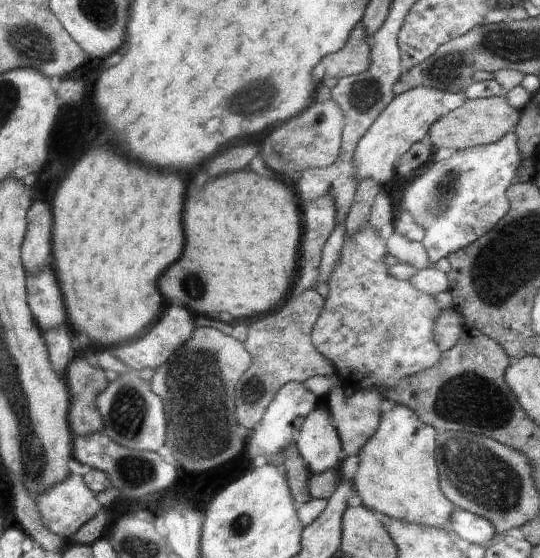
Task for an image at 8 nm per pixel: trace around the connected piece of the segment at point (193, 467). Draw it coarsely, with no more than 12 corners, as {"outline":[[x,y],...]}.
{"outline":[[194,329],[149,381],[177,469],[246,448],[236,385],[252,356]]}

